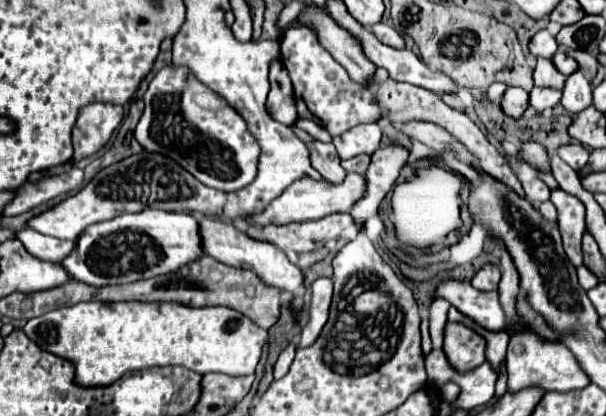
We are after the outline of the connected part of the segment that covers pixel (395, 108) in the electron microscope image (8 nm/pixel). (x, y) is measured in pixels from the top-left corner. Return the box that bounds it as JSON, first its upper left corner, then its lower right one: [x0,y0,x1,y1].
[377,79,525,195]

